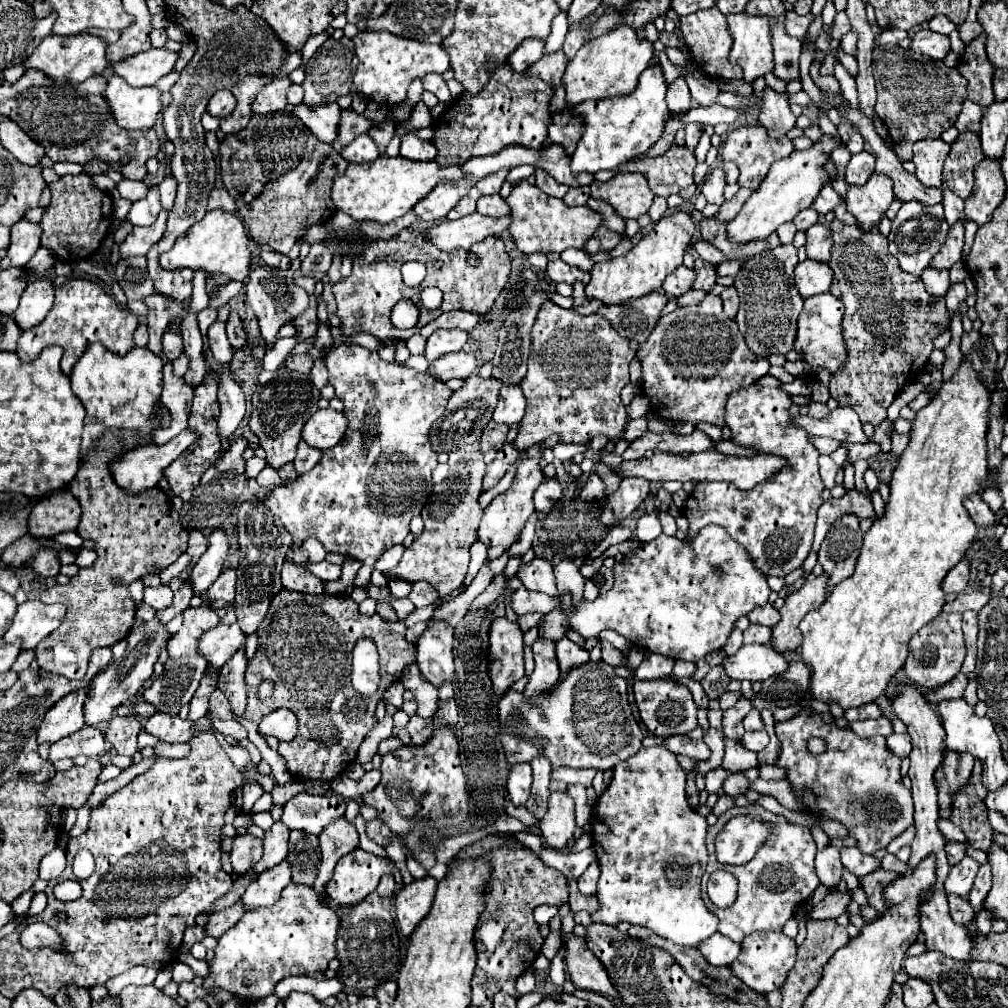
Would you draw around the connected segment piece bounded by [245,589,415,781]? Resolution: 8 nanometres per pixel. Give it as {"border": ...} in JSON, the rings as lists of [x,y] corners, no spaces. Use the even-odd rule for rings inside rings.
{"border":[[[281,589],[279,595],[273,597],[273,603],[269,607],[267,619],[261,623],[257,629],[259,637],[259,649],[251,665],[247,667],[247,689],[249,689],[249,703],[247,703],[247,721],[259,723],[267,713],[273,709],[289,709],[297,715],[299,719],[299,735],[297,739],[279,745],[279,755],[285,759],[287,769],[293,777],[301,779],[323,779],[331,781],[335,779],[341,771],[345,771],[349,761],[355,761],[357,749],[363,743],[367,731],[371,731],[377,721],[375,721],[375,709],[379,699],[383,699],[385,689],[393,683],[399,681],[403,669],[415,661],[415,649],[411,643],[405,641],[405,625],[403,623],[393,623],[385,621],[379,615],[361,615],[357,611],[357,603],[351,597],[345,595],[303,595],[295,591],[285,591]],[[359,637],[369,637],[377,645],[379,653],[379,663],[383,665],[381,671],[381,687],[373,697],[363,697],[361,693],[353,691],[349,683],[349,667],[351,667],[351,649],[355,647]],[[263,679],[269,679],[275,683],[275,691],[267,699],[257,697],[257,687]]]}

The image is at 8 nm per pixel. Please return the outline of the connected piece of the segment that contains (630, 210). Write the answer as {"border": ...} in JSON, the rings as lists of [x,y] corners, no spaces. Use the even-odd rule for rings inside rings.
{"border":[[[617,173],[607,183],[593,181],[591,197],[609,203],[623,219],[637,219],[649,211],[655,195],[645,175]]]}

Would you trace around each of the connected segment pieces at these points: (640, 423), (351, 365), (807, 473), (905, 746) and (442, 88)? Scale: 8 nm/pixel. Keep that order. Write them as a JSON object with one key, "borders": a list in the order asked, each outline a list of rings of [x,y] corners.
{"borders":[[[[639,417],[635,421],[629,421],[627,427],[625,427],[625,433],[623,433],[623,439],[625,441],[635,441],[639,435],[643,435],[647,431],[647,423],[649,423],[647,417]]],[[[355,343],[341,345],[341,347],[337,347],[333,353],[327,353],[327,355],[325,355],[325,363],[327,363],[327,369],[329,369],[329,383],[335,387],[337,397],[343,399],[343,403],[345,403],[343,413],[345,413],[345,417],[347,417],[347,421],[349,421],[345,439],[343,439],[337,447],[325,451],[323,457],[321,457],[321,463],[317,463],[317,467],[313,467],[313,471],[309,471],[309,473],[297,477],[297,479],[295,479],[293,483],[289,483],[289,485],[279,485],[279,487],[275,487],[273,495],[265,499],[265,507],[281,521],[281,525],[293,535],[293,539],[305,541],[307,537],[317,537],[317,539],[321,541],[321,545],[325,547],[325,551],[341,553],[341,555],[353,557],[353,559],[357,559],[357,561],[365,561],[365,559],[369,559],[369,557],[379,559],[383,551],[391,549],[393,545],[403,543],[403,539],[405,539],[407,533],[409,533],[409,521],[411,521],[411,517],[419,515],[421,509],[425,507],[425,499],[429,499],[429,493],[431,493],[431,489],[433,489],[431,471],[437,467],[437,453],[431,449],[431,443],[429,443],[429,429],[431,429],[431,425],[443,415],[445,405],[447,405],[449,397],[451,397],[451,389],[449,389],[445,383],[433,379],[429,373],[417,373],[415,369],[409,369],[409,367],[397,363],[397,361],[385,363],[385,361],[379,359],[377,351],[369,351],[369,349],[365,349],[365,347],[361,347],[361,345],[355,345]]],[[[749,385],[749,387],[743,387],[735,393],[731,393],[727,407],[725,407],[725,423],[733,431],[731,441],[737,445],[743,445],[743,447],[755,447],[759,453],[785,455],[787,459],[791,459],[791,467],[787,465],[777,475],[773,475],[773,479],[761,483],[753,491],[739,491],[731,483],[717,483],[717,481],[697,483],[697,487],[689,495],[685,509],[683,509],[683,515],[689,519],[689,525],[691,525],[685,541],[695,539],[697,531],[701,531],[701,527],[705,527],[705,525],[711,525],[711,523],[721,525],[733,541],[743,545],[743,549],[753,559],[755,567],[761,569],[761,573],[777,575],[777,577],[785,577],[793,569],[801,567],[805,557],[809,555],[811,543],[813,543],[813,531],[815,531],[815,517],[817,517],[819,505],[823,503],[821,493],[825,489],[823,481],[819,477],[818,459],[820,453],[813,447],[813,443],[809,441],[809,435],[803,429],[791,425],[789,407],[791,407],[791,395],[779,387]]],[[[893,733],[893,735],[887,737],[887,747],[889,747],[895,755],[899,755],[899,757],[909,757],[911,739],[909,739],[909,735],[897,735],[897,733]]],[[[429,73],[429,75],[423,77],[423,89],[425,89],[425,91],[431,91],[431,93],[433,93],[439,101],[443,101],[443,103],[451,101],[451,93],[449,93],[449,89],[447,89],[447,83],[445,83],[445,79],[443,79],[441,75],[437,75],[437,73]]]]}

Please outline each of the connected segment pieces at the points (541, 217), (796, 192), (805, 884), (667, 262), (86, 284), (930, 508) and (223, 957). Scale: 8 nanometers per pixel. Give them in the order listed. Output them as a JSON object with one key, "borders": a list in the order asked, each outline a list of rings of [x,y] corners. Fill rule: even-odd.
{"borders":[[[[519,181],[511,195],[505,199],[511,207],[509,235],[517,249],[525,255],[531,253],[563,253],[565,249],[583,249],[585,241],[601,225],[601,215],[589,207],[567,207],[563,199],[545,195],[529,181]]],[[[825,135],[811,149],[793,151],[789,157],[773,163],[773,167],[769,169],[769,175],[761,183],[761,189],[755,191],[747,199],[743,209],[737,213],[737,217],[727,223],[727,239],[731,239],[733,243],[751,243],[751,241],[767,239],[773,231],[777,231],[781,223],[793,221],[793,217],[801,209],[811,207],[813,199],[817,197],[817,193],[821,191],[821,187],[829,177],[823,165],[837,145],[839,145],[837,139],[831,139],[829,135]]],[[[733,807],[727,813],[723,813],[717,821],[717,825],[709,827],[709,837],[707,837],[707,849],[709,849],[709,865],[703,877],[703,901],[709,907],[709,911],[713,915],[717,915],[719,919],[719,933],[723,933],[725,937],[729,937],[735,943],[741,943],[745,935],[753,933],[753,931],[781,931],[783,925],[795,915],[795,909],[799,903],[807,901],[811,897],[811,893],[817,889],[817,873],[815,873],[815,841],[809,833],[807,827],[789,823],[785,817],[781,815],[773,815],[769,811],[759,811],[759,809],[745,809],[745,807]],[[737,815],[753,815],[755,819],[765,819],[767,823],[777,825],[777,835],[771,835],[765,841],[765,847],[761,847],[761,851],[757,851],[757,855],[745,863],[745,865],[723,865],[717,863],[715,857],[715,835],[717,831],[721,831],[721,827],[729,821],[735,819]],[[719,869],[727,869],[731,871],[737,879],[739,879],[739,895],[737,901],[731,905],[731,909],[719,909],[715,907],[707,893],[705,893],[705,881],[713,871]]],[[[685,211],[665,215],[655,223],[653,231],[647,233],[627,255],[621,255],[611,261],[601,261],[591,269],[591,281],[585,287],[587,299],[599,299],[603,305],[623,305],[631,299],[657,291],[665,277],[671,275],[681,263],[685,255],[685,247],[691,243],[695,233],[695,225]]],[[[75,279],[75,281],[67,281],[63,287],[55,291],[55,303],[47,319],[41,325],[33,327],[31,331],[21,333],[17,343],[17,355],[21,361],[29,363],[37,359],[47,345],[61,345],[63,347],[61,371],[67,377],[71,377],[73,365],[91,343],[101,343],[117,355],[127,355],[135,347],[133,333],[137,325],[139,325],[137,317],[129,315],[123,307],[119,307],[119,303],[113,297],[109,297],[97,283]]],[[[963,359],[963,365],[959,367],[959,371],[955,373],[955,377],[951,381],[943,381],[941,389],[937,391],[937,399],[933,399],[927,407],[923,407],[921,411],[917,411],[917,417],[913,421],[913,429],[911,429],[911,441],[909,447],[903,451],[903,455],[899,457],[899,465],[893,471],[893,479],[891,479],[891,497],[889,503],[885,507],[885,515],[879,517],[877,521],[873,521],[873,527],[869,529],[869,533],[863,539],[863,547],[861,553],[857,557],[857,565],[855,565],[855,573],[845,579],[843,583],[839,583],[833,593],[829,595],[829,599],[815,611],[809,611],[805,615],[805,619],[799,623],[799,629],[803,633],[803,641],[801,641],[801,655],[803,661],[811,667],[811,685],[809,685],[809,695],[811,699],[823,701],[823,703],[839,703],[843,709],[851,709],[851,707],[861,707],[865,703],[873,703],[877,697],[881,697],[889,685],[889,681],[897,675],[897,671],[905,665],[907,653],[909,653],[909,639],[927,623],[931,623],[943,609],[945,605],[945,593],[941,589],[941,579],[949,573],[951,567],[955,567],[967,547],[975,541],[977,535],[977,527],[973,523],[973,519],[969,517],[967,509],[963,507],[963,499],[967,495],[979,493],[981,491],[981,481],[987,477],[987,425],[989,425],[989,391],[985,385],[981,385],[981,381],[977,379],[977,373],[971,367],[969,359]]],[[[289,883],[283,889],[281,899],[273,907],[259,907],[257,911],[245,913],[241,921],[219,939],[219,945],[215,947],[215,957],[209,963],[211,973],[205,977],[203,987],[205,989],[219,987],[219,989],[225,989],[237,995],[239,999],[259,1001],[259,999],[269,997],[275,985],[285,977],[325,971],[329,961],[337,955],[335,939],[339,931],[339,921],[341,921],[339,911],[335,911],[333,907],[321,905],[321,895],[315,889],[301,885],[301,883]]]]}

